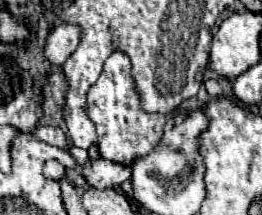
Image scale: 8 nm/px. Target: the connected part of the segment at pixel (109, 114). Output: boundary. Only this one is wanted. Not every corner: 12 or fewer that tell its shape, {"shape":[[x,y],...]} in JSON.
{"shape":[[116,51],[88,89],[104,159],[132,165],[182,113],[148,115]]}

